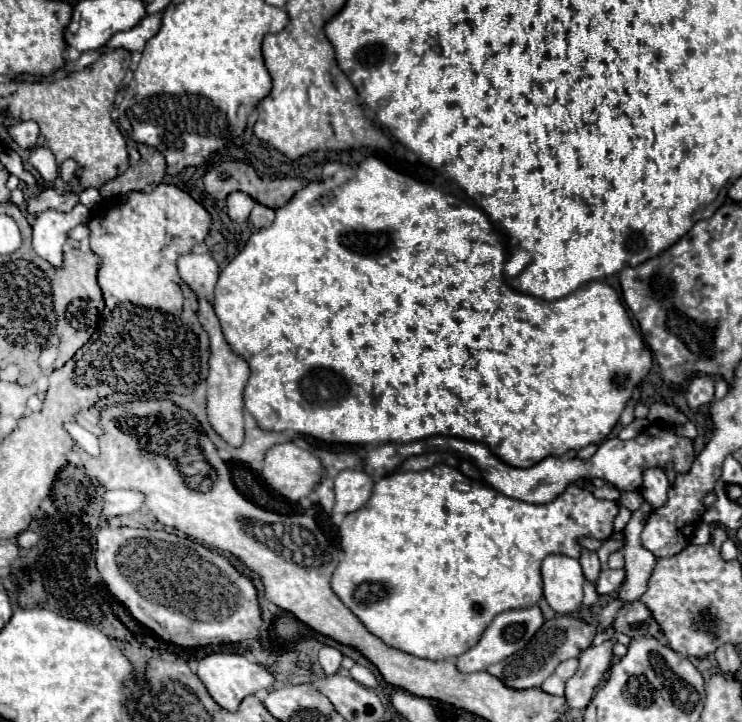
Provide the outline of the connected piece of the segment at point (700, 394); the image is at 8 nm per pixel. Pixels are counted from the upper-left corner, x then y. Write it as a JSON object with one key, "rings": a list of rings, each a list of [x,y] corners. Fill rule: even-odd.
{"rings":[[[698,374],[688,382],[688,390],[686,390],[686,402],[688,406],[700,408],[704,404],[710,404],[714,400],[714,378],[706,376],[706,374]]]}

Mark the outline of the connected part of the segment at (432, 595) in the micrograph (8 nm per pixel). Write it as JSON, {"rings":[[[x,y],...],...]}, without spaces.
{"rings":[[[438,464],[432,470],[422,470],[422,472],[392,472],[374,484],[372,496],[366,502],[366,506],[362,506],[360,510],[356,510],[352,514],[346,514],[342,524],[338,526],[340,548],[342,548],[344,558],[336,566],[330,584],[332,584],[334,594],[384,644],[388,644],[396,650],[402,650],[406,654],[412,654],[418,658],[428,658],[428,660],[458,658],[458,654],[464,654],[466,650],[470,650],[470,646],[474,646],[474,642],[478,642],[478,638],[482,636],[482,630],[486,630],[486,626],[494,620],[494,616],[498,616],[500,612],[512,610],[512,608],[528,608],[528,606],[538,604],[538,600],[542,598],[540,564],[548,554],[562,552],[566,556],[580,558],[582,548],[576,538],[580,538],[580,536],[590,536],[590,538],[598,538],[598,540],[610,538],[614,532],[612,524],[614,524],[616,516],[618,516],[618,506],[612,500],[598,500],[598,498],[594,498],[594,494],[590,490],[576,486],[576,484],[570,484],[560,496],[556,496],[552,502],[548,502],[548,506],[532,506],[528,502],[508,498],[508,496],[500,494],[498,490],[494,490],[492,486],[482,486],[480,482],[466,478],[460,470],[450,468],[446,464]]]}

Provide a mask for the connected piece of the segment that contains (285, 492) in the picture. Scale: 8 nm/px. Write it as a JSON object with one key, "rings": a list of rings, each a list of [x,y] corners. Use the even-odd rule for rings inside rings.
{"rings":[[[296,442],[274,444],[264,456],[262,478],[274,492],[292,502],[308,496],[322,474],[324,468],[320,460],[308,450],[302,450]]]}

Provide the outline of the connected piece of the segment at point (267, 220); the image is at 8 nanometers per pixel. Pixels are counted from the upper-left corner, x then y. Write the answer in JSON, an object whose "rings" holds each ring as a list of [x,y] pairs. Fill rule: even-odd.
{"rings":[[[256,204],[250,212],[250,222],[254,228],[268,228],[272,222],[274,222],[274,210],[268,208],[268,206],[262,206],[262,204]]]}

